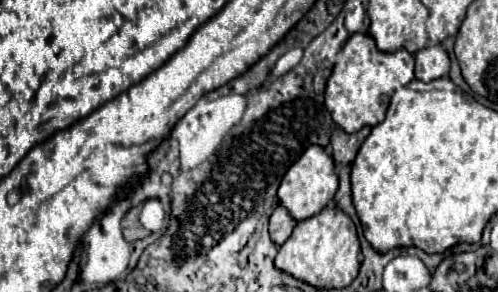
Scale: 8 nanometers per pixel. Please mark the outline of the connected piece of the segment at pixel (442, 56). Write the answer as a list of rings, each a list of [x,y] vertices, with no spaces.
[[[438,44],[432,48],[424,48],[416,54],[416,78],[418,80],[436,80],[448,74],[450,58],[446,50]]]

